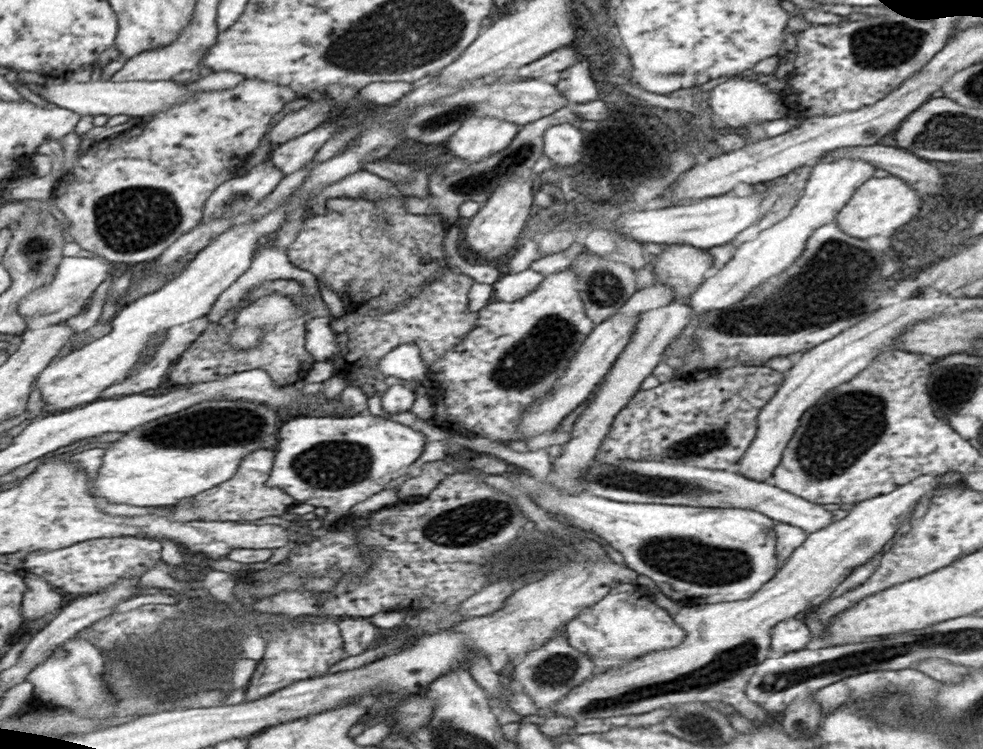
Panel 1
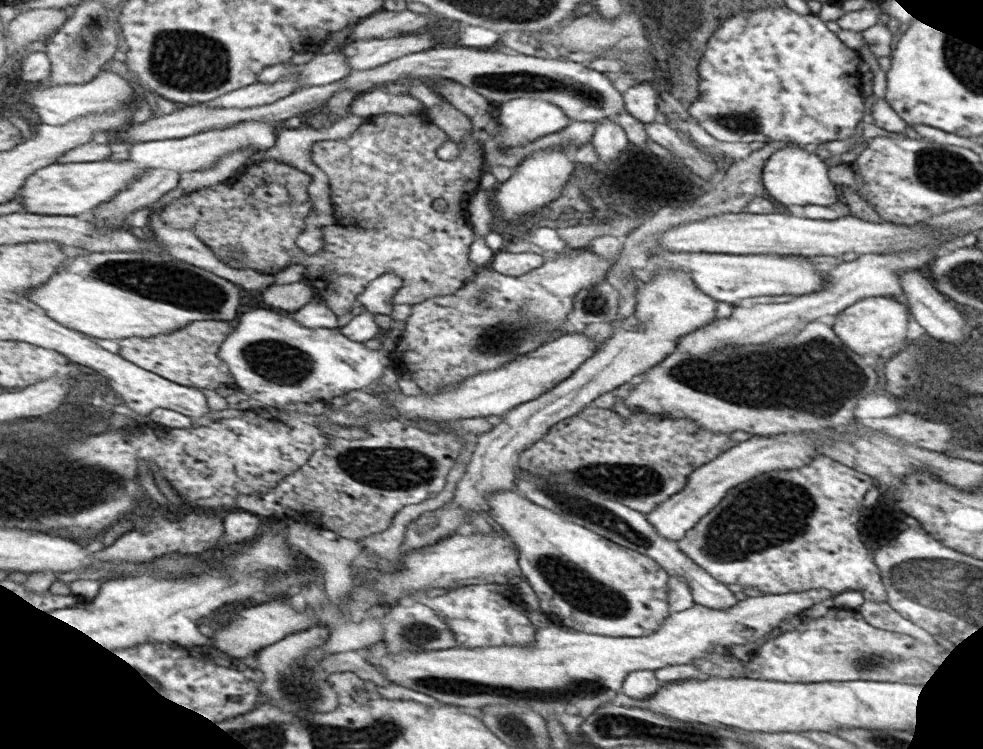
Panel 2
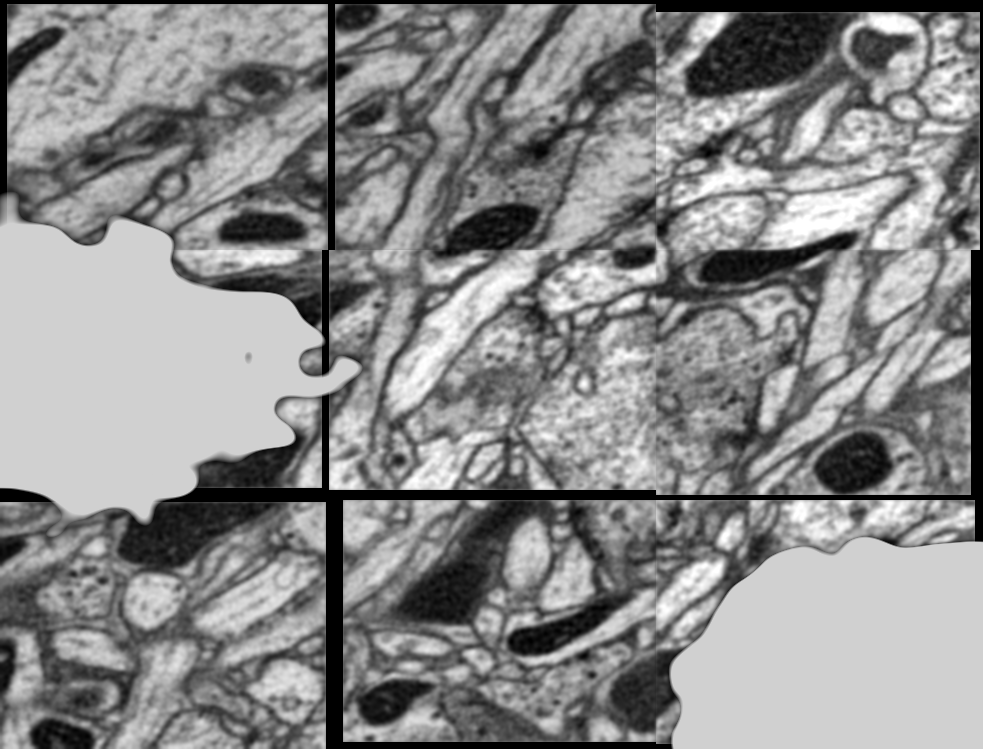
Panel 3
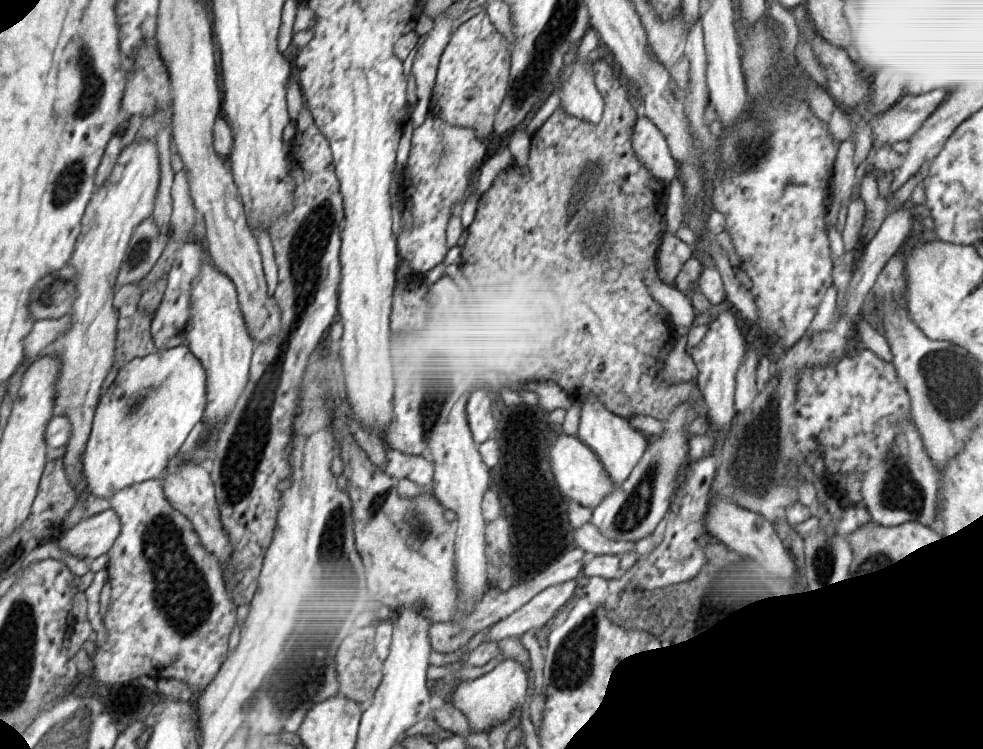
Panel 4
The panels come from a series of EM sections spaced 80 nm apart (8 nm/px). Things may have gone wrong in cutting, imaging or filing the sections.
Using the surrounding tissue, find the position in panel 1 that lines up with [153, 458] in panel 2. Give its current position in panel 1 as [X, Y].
[250, 599]

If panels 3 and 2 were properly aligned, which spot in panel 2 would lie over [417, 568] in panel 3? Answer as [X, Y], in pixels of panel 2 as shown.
[642, 214]

